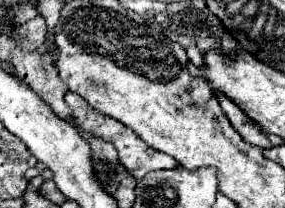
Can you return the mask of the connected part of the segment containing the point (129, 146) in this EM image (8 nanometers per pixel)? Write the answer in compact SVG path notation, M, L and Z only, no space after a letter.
M68 91L68 93L66 93L66 103L68 103L68 107L72 109L72 115L74 115L72 123L74 123L78 129L86 131L88 135L112 143L112 145L116 147L116 151L118 151L120 163L126 167L126 171L128 171L130 175L134 175L134 179L140 181L140 179L142 179L146 173L150 173L150 171L180 167L172 155L162 153L162 151L158 151L158 149L150 147L150 145L144 143L140 137L136 137L134 131L130 131L124 123L120 123L120 121L116 121L116 119L110 119L110 117L106 117L106 115L98 115L98 111L94 111L80 95L74 95L72 91Z

